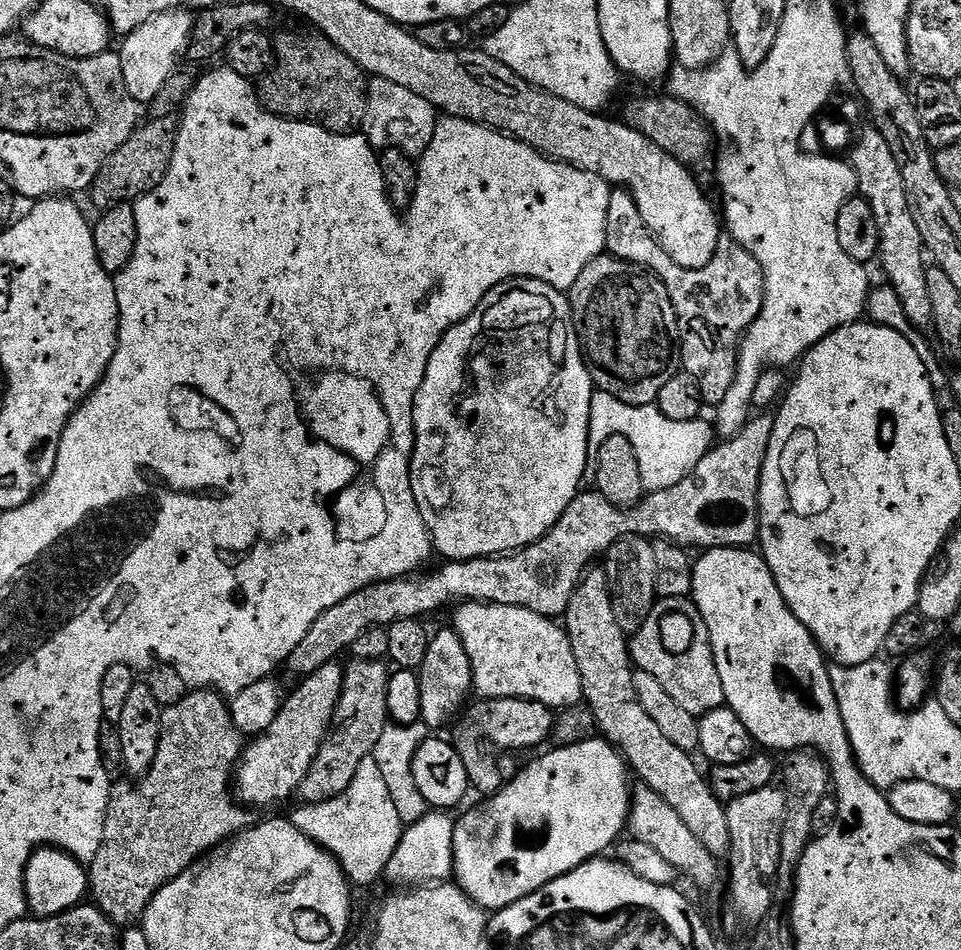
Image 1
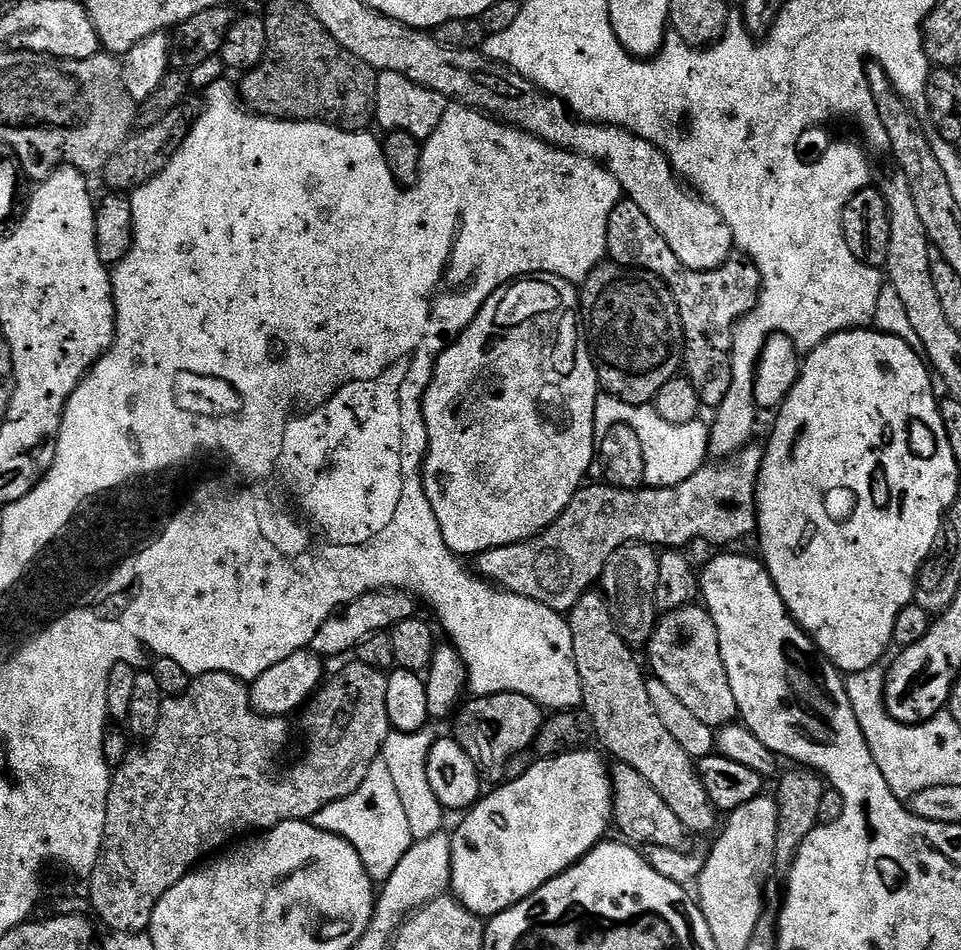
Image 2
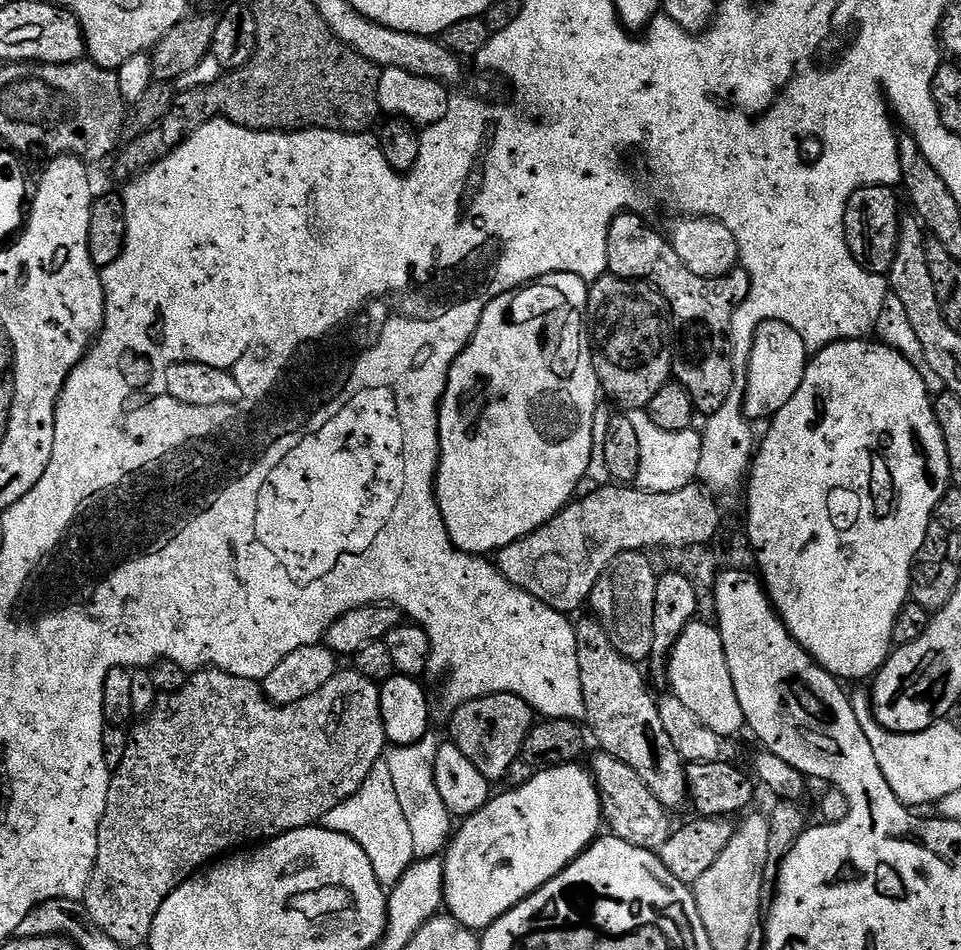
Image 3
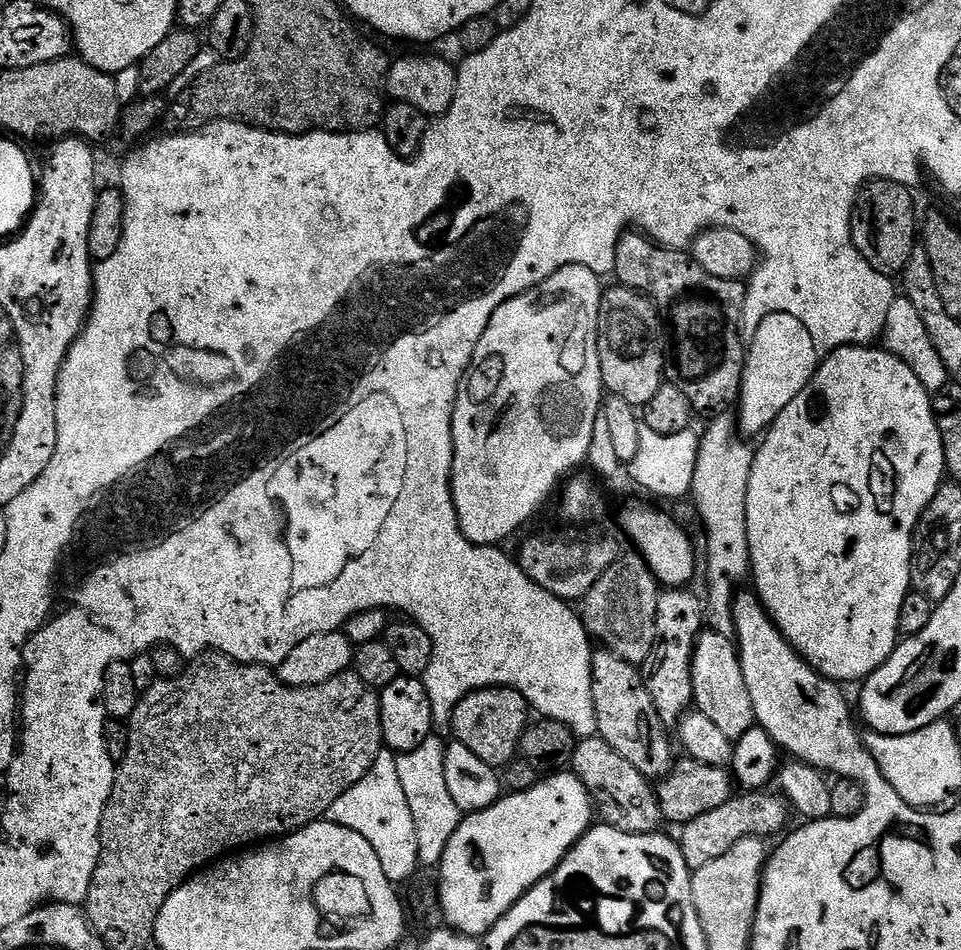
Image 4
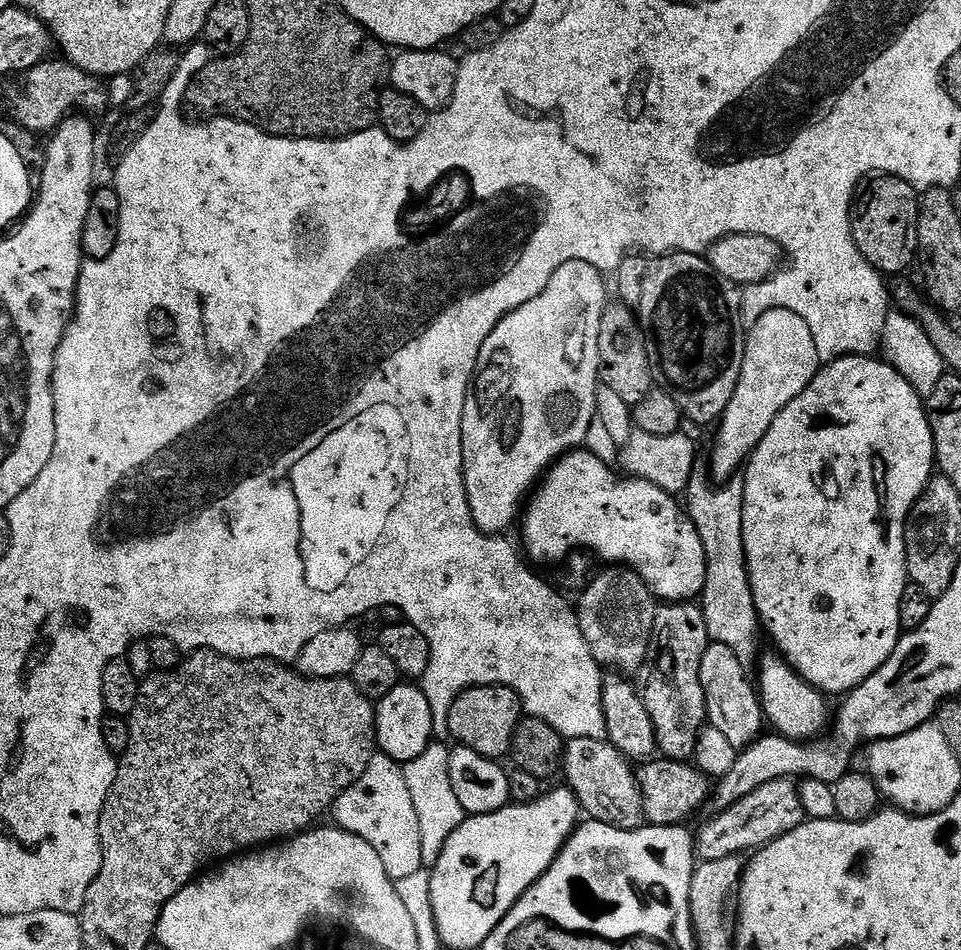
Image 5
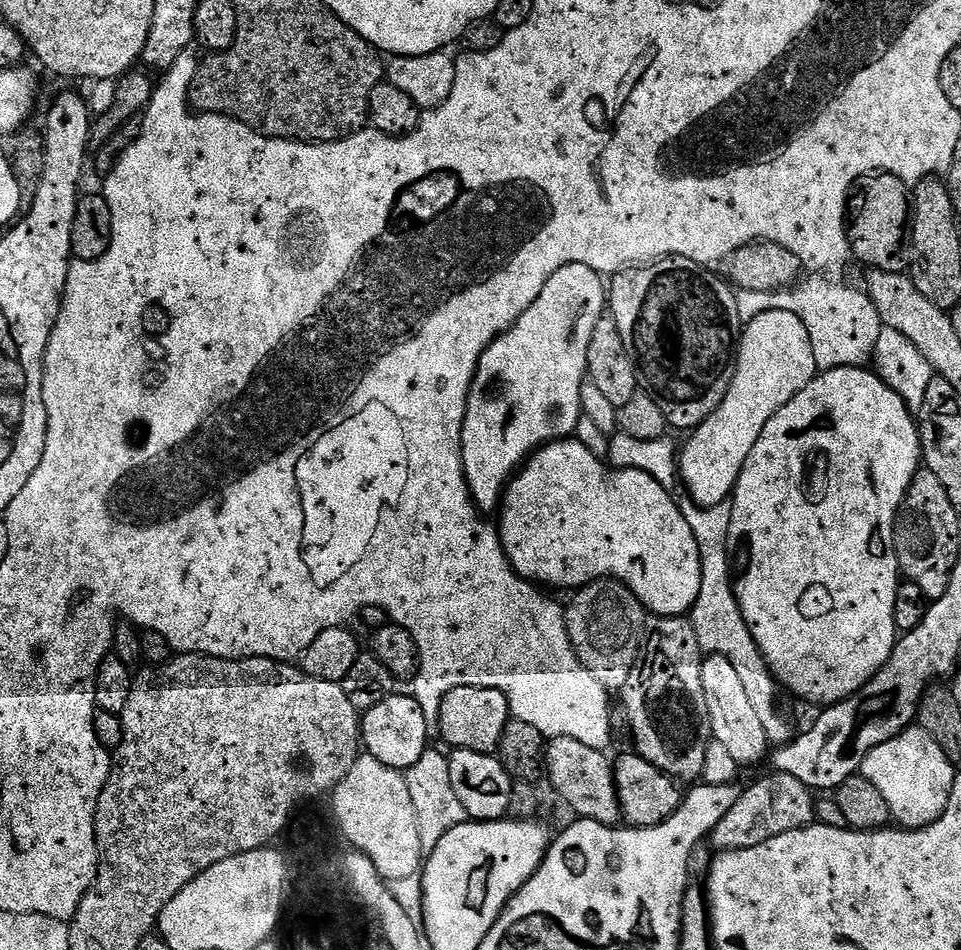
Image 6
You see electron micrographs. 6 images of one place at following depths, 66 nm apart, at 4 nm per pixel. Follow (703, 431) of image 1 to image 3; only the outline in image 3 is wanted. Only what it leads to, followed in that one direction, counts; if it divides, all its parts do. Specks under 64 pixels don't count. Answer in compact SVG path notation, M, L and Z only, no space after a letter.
M632 410L627 413L634 430L638 434L638 474L635 483L644 492L654 494L670 494L674 490L682 490L698 477L698 458L702 458L702 438L700 432L687 428L681 432L662 430L662 426L654 426L650 422L647 411Z

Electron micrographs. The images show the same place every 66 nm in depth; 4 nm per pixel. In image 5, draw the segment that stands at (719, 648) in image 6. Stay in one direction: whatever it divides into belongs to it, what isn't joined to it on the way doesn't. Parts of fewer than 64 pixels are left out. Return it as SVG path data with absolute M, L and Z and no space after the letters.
M697 466L686 489L687 519L697 528L698 536L705 550L706 578L698 603L706 618L709 641L730 646L734 654L746 666L757 663L756 647L762 640L762 625L756 615L752 587L748 581L748 558L744 555L742 538L742 506L744 505L744 481L733 478L723 485L721 492L715 492L707 467Z

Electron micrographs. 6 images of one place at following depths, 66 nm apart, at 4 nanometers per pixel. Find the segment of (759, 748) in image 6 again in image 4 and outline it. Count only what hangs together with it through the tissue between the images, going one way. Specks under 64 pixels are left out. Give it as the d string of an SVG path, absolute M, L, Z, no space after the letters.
M711 630L701 631L692 655L692 699L695 711L706 714L706 718L710 718L710 722L714 722L714 726L733 742L740 740L742 734L756 724L750 692L742 678L740 653L732 636Z

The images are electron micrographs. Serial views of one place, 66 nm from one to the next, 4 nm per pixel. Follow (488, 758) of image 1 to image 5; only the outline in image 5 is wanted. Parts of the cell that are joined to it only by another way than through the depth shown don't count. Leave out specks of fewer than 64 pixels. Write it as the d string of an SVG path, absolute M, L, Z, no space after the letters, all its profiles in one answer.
M478 685L465 689L450 707L446 727L457 745L499 761L511 753L514 730L521 719L522 705L516 691L502 685Z

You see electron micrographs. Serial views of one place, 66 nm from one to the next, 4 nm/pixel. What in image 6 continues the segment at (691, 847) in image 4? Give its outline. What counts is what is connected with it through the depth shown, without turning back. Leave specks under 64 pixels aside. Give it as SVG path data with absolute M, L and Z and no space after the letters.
M773 771L772 776L764 776L757 784L745 787L741 791L734 810L718 822L710 835L710 844L716 850L733 852L735 848L758 846L775 836L790 834L790 830L807 828L818 816L818 800L812 789L807 788L798 778L790 774Z

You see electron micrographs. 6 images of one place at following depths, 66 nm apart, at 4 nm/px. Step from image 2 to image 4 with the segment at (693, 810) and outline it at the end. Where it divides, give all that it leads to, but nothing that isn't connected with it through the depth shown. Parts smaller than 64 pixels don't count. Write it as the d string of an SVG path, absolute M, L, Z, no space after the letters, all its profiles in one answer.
M607 650L593 651L592 693L596 731L600 739L607 742L610 750L618 750L618 754L622 754L622 758L626 758L626 762L643 776L667 776L674 763L672 744L668 741L669 729L660 721L641 669Z

